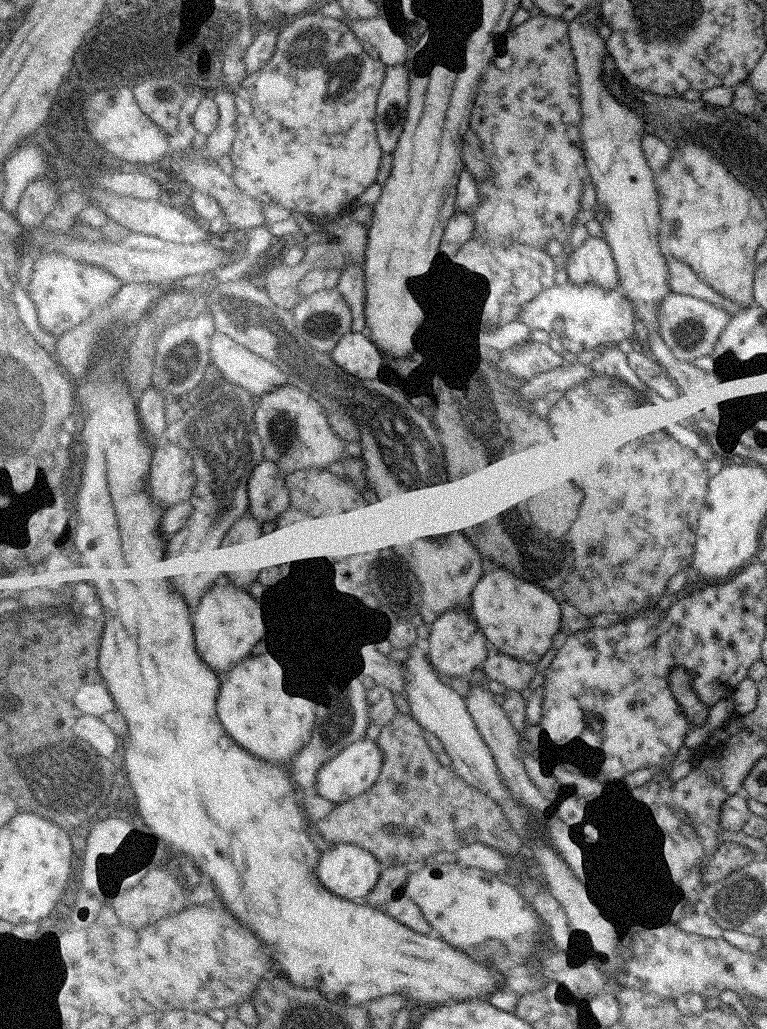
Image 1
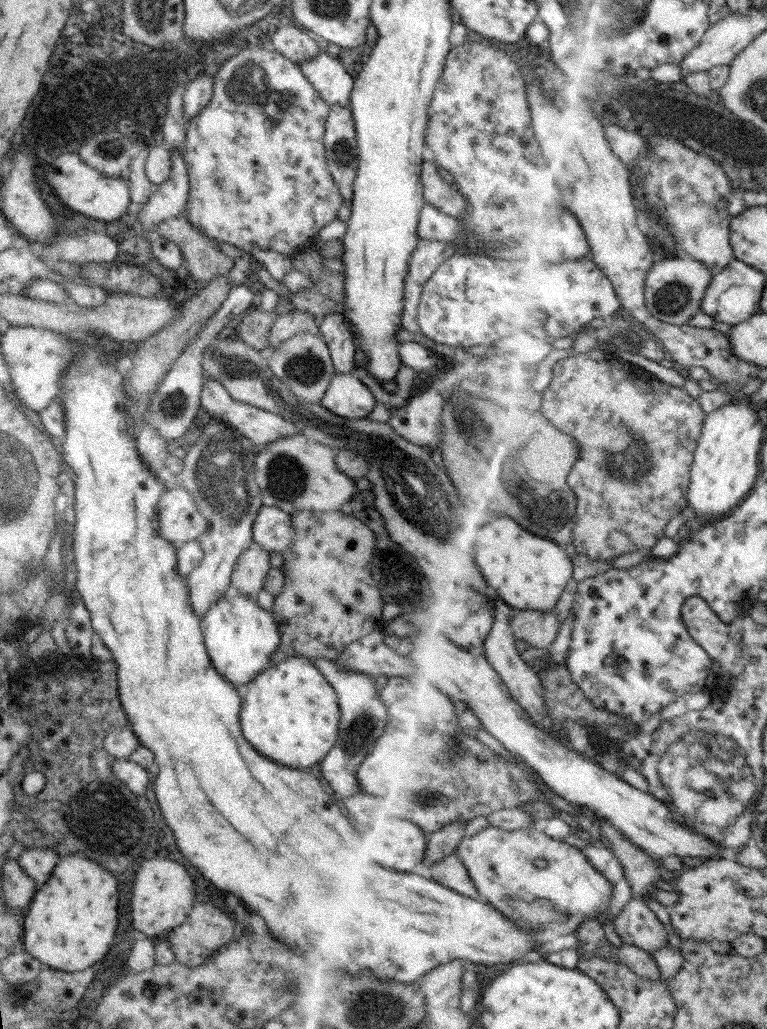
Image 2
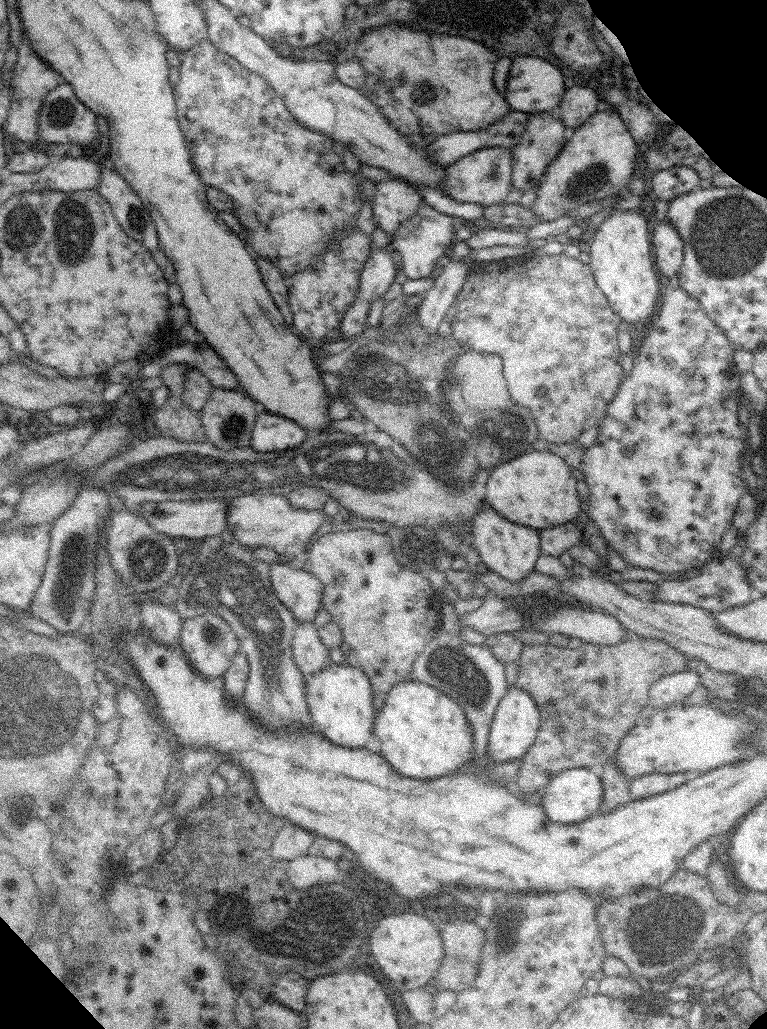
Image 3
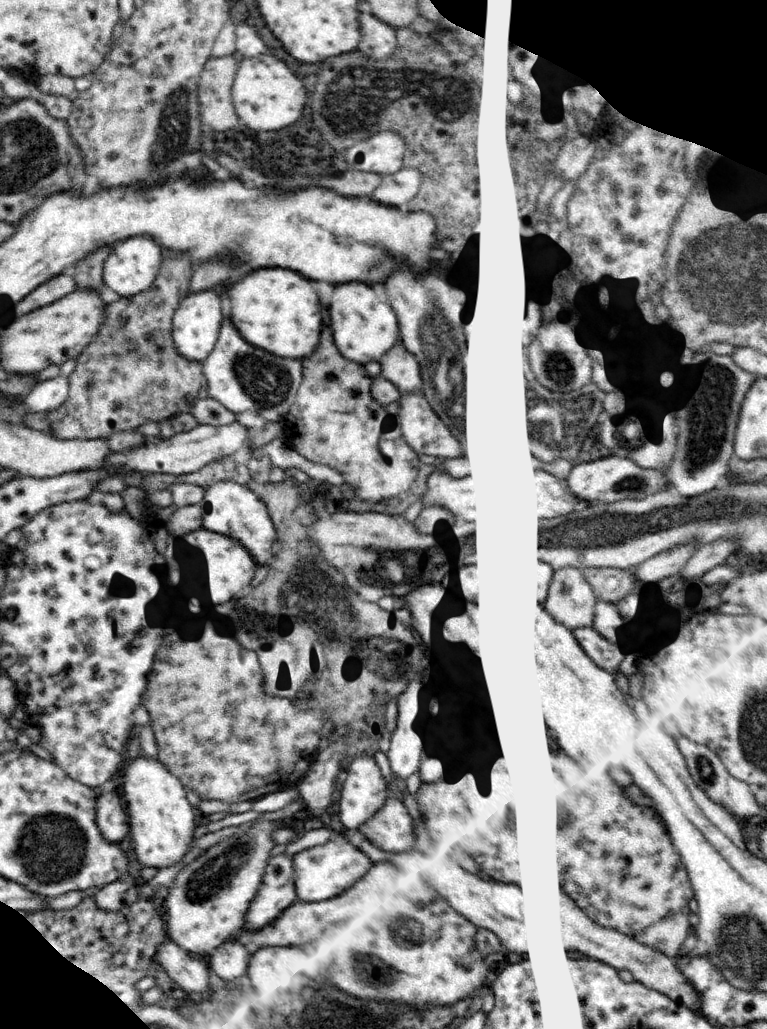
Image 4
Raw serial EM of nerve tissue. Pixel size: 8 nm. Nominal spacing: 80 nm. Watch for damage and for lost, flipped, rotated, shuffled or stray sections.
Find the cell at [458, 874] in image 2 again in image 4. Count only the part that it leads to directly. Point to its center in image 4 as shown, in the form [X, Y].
[50, 292]

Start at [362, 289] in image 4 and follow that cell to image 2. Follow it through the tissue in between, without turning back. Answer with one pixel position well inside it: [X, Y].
[239, 638]

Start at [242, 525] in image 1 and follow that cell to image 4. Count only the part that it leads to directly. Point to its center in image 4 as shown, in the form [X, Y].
[398, 365]

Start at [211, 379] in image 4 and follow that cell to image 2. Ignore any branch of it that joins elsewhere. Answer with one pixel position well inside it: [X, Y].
[362, 719]

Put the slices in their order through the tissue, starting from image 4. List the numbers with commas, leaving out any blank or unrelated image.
4, 3, 1, 2

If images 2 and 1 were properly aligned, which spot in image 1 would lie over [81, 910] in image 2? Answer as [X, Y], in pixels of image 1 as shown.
[35, 862]

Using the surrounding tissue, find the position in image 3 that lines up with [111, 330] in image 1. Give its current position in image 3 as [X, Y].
[71, 571]

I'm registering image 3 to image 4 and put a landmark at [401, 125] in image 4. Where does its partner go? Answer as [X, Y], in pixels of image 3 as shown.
[282, 900]

